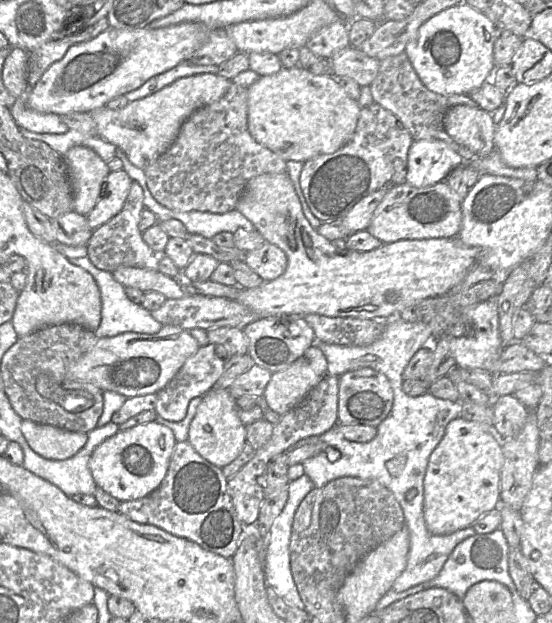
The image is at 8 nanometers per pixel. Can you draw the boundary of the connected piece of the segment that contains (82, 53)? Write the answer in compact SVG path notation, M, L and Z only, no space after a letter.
M183 22L168 27L125 30L108 27L94 39L71 46L64 57L53 63L33 86L27 104L40 113L63 115L67 113L91 112L103 107L110 100L137 89L151 77L188 61L206 41L210 29L200 22Z

